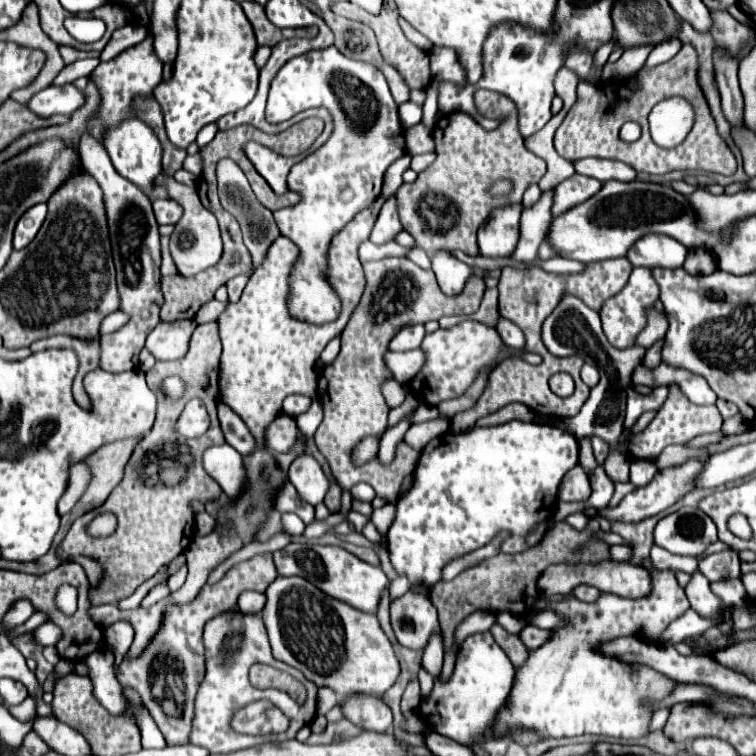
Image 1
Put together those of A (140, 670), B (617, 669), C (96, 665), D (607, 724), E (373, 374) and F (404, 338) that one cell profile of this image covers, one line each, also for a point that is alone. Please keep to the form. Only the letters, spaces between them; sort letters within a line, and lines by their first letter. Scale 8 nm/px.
A
B D
C
E
F

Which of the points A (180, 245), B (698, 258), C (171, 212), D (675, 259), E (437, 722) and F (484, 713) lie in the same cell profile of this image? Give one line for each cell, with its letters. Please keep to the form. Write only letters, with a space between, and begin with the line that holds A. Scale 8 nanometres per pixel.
A
B
C
D
E F

